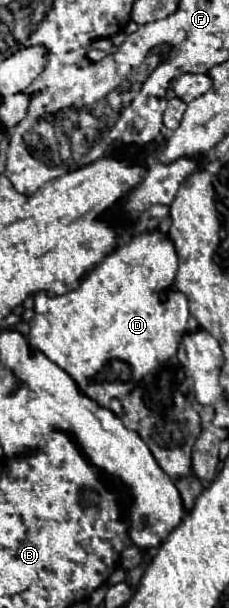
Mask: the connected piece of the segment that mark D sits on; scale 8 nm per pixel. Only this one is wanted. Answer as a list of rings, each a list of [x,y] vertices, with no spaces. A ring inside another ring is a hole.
[[[142,232],[132,236],[90,270],[72,292],[54,298],[44,292],[34,296],[30,348],[60,366],[72,378],[76,390],[96,406],[124,398],[140,378],[176,354],[178,340],[186,332],[186,296],[170,290],[166,302],[158,298],[174,280],[178,264],[172,242],[162,234]]]

